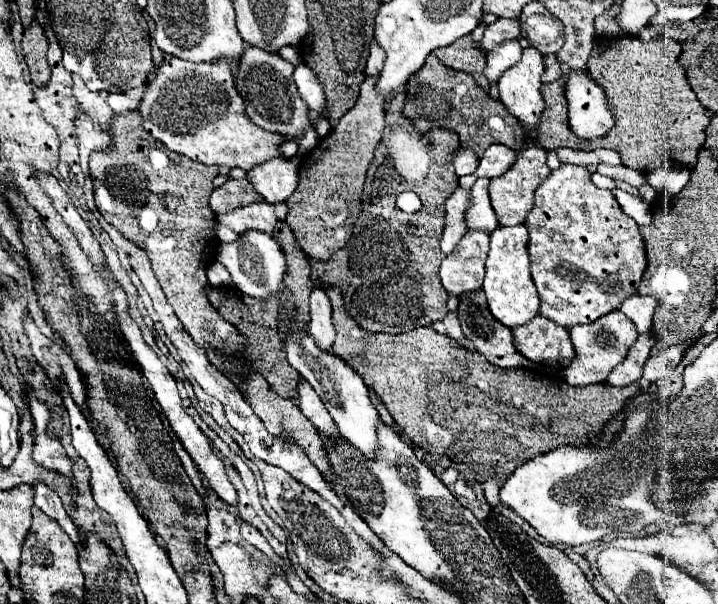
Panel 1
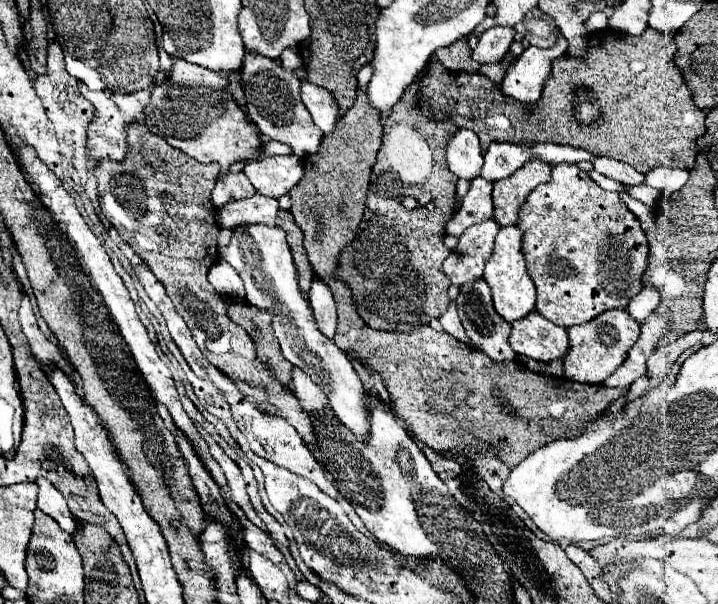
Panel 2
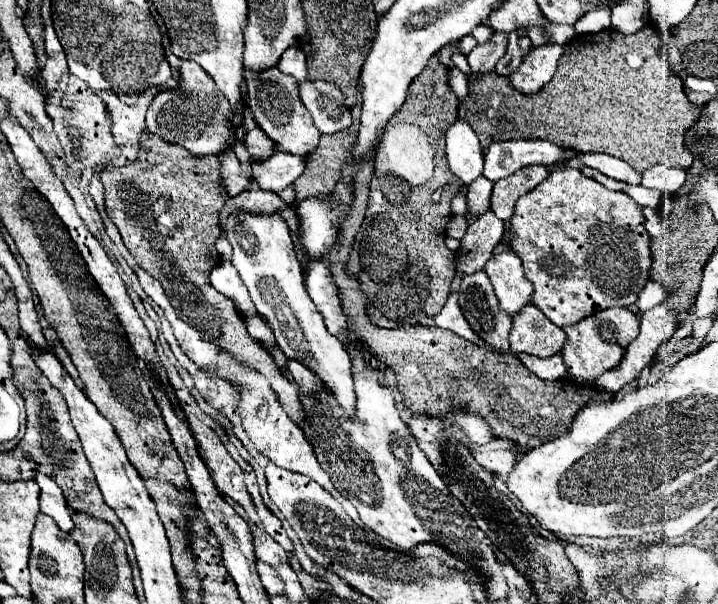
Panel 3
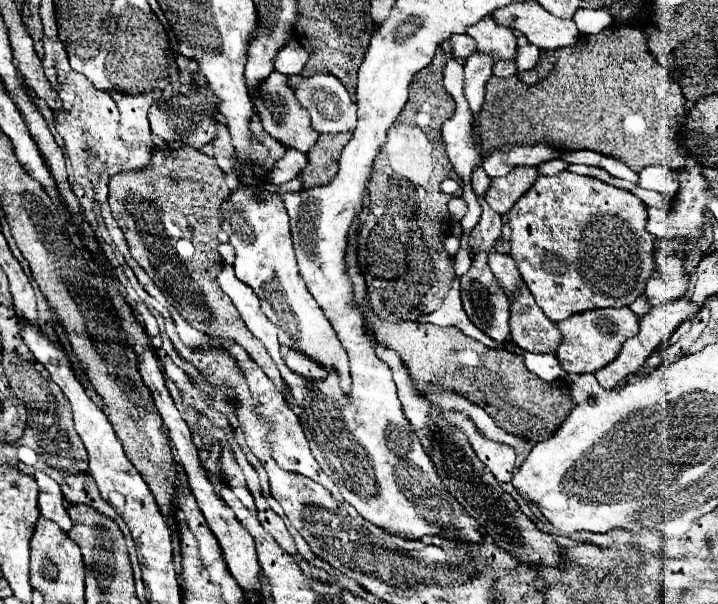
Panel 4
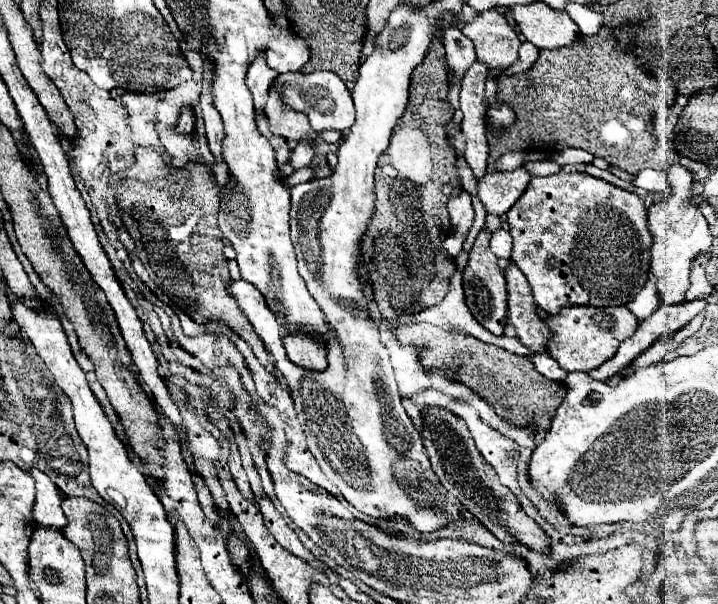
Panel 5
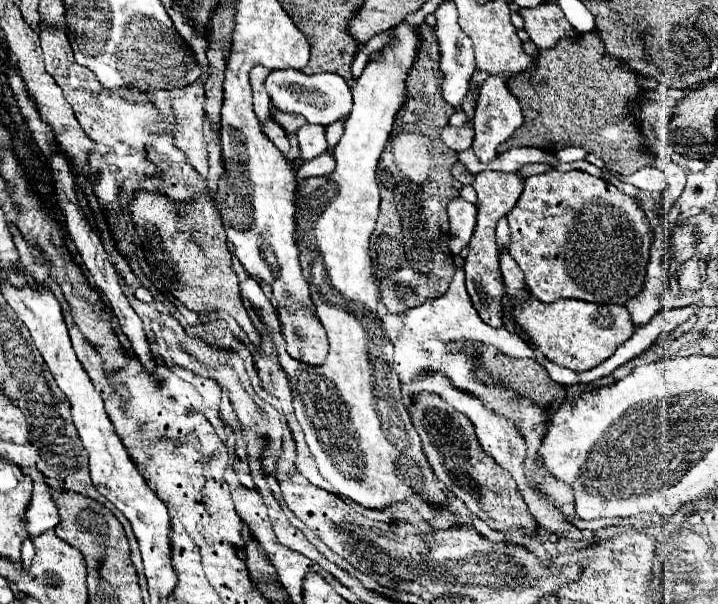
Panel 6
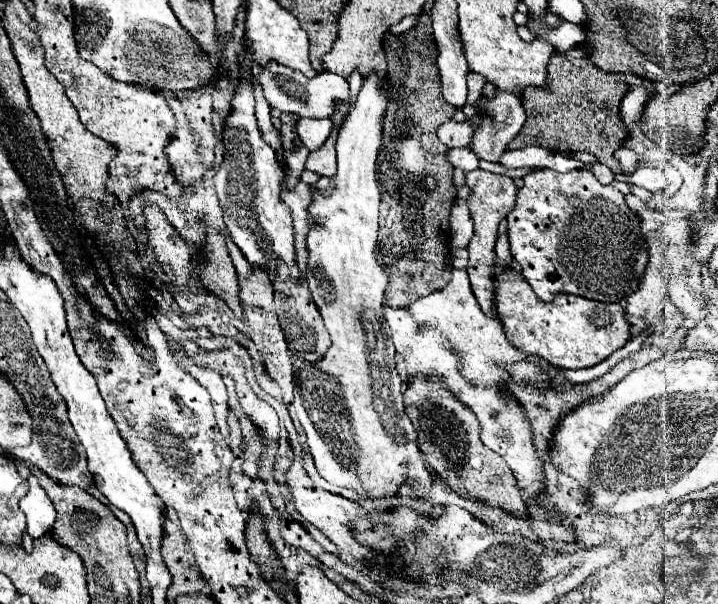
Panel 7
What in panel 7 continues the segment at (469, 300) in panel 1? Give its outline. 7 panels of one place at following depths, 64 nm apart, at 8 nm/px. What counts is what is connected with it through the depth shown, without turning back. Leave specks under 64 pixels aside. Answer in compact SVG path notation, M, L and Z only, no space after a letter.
M476 168L472 172L466 172L466 186L470 188L470 196L466 198L466 202L468 202L468 208L470 208L472 222L474 222L474 236L472 236L470 244L468 244L470 260L468 260L468 268L466 270L468 270L468 276L470 276L472 290L476 292L476 300L480 302L482 310L488 316L496 316L496 312L494 312L494 284L492 284L492 278L494 278L494 272L498 268L494 268L494 264L496 264L494 242L496 242L496 236L498 236L498 224L514 208L518 190L516 190L512 178L494 176L494 174L484 172L480 168Z

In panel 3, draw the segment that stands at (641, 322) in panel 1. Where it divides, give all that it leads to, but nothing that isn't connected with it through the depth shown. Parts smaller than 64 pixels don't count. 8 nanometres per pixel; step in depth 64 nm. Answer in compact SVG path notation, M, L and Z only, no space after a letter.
M648 280L644 290L640 292L640 296L636 300L636 306L638 306L640 312L646 312L646 310L662 304L664 298L666 298L666 288L662 284L654 282L654 280Z

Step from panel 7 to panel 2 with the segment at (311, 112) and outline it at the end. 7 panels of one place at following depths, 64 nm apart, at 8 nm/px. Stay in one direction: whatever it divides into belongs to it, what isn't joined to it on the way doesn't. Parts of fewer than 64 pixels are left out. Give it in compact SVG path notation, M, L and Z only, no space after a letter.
M302 68L296 72L298 78L302 82L302 102L304 106L310 110L314 124L324 132L334 132L338 120L340 120L340 112L336 108L336 100L332 96L332 92L328 92L326 88L320 88L307 80L307 72Z

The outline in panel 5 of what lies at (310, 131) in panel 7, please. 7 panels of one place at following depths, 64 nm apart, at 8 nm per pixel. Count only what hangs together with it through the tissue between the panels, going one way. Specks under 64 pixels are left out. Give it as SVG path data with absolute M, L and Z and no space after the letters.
M316 138L308 140L308 144L298 144L290 156L290 164L294 170L308 166L312 162L312 156L316 154Z

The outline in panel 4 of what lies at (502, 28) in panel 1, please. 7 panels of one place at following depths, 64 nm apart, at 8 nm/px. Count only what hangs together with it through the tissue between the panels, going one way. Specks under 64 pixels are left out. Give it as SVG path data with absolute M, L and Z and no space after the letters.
M474 52L468 58L468 64L464 66L464 96L468 100L472 118L478 116L484 104L486 82L492 76L492 66L494 66L494 60L482 52Z

